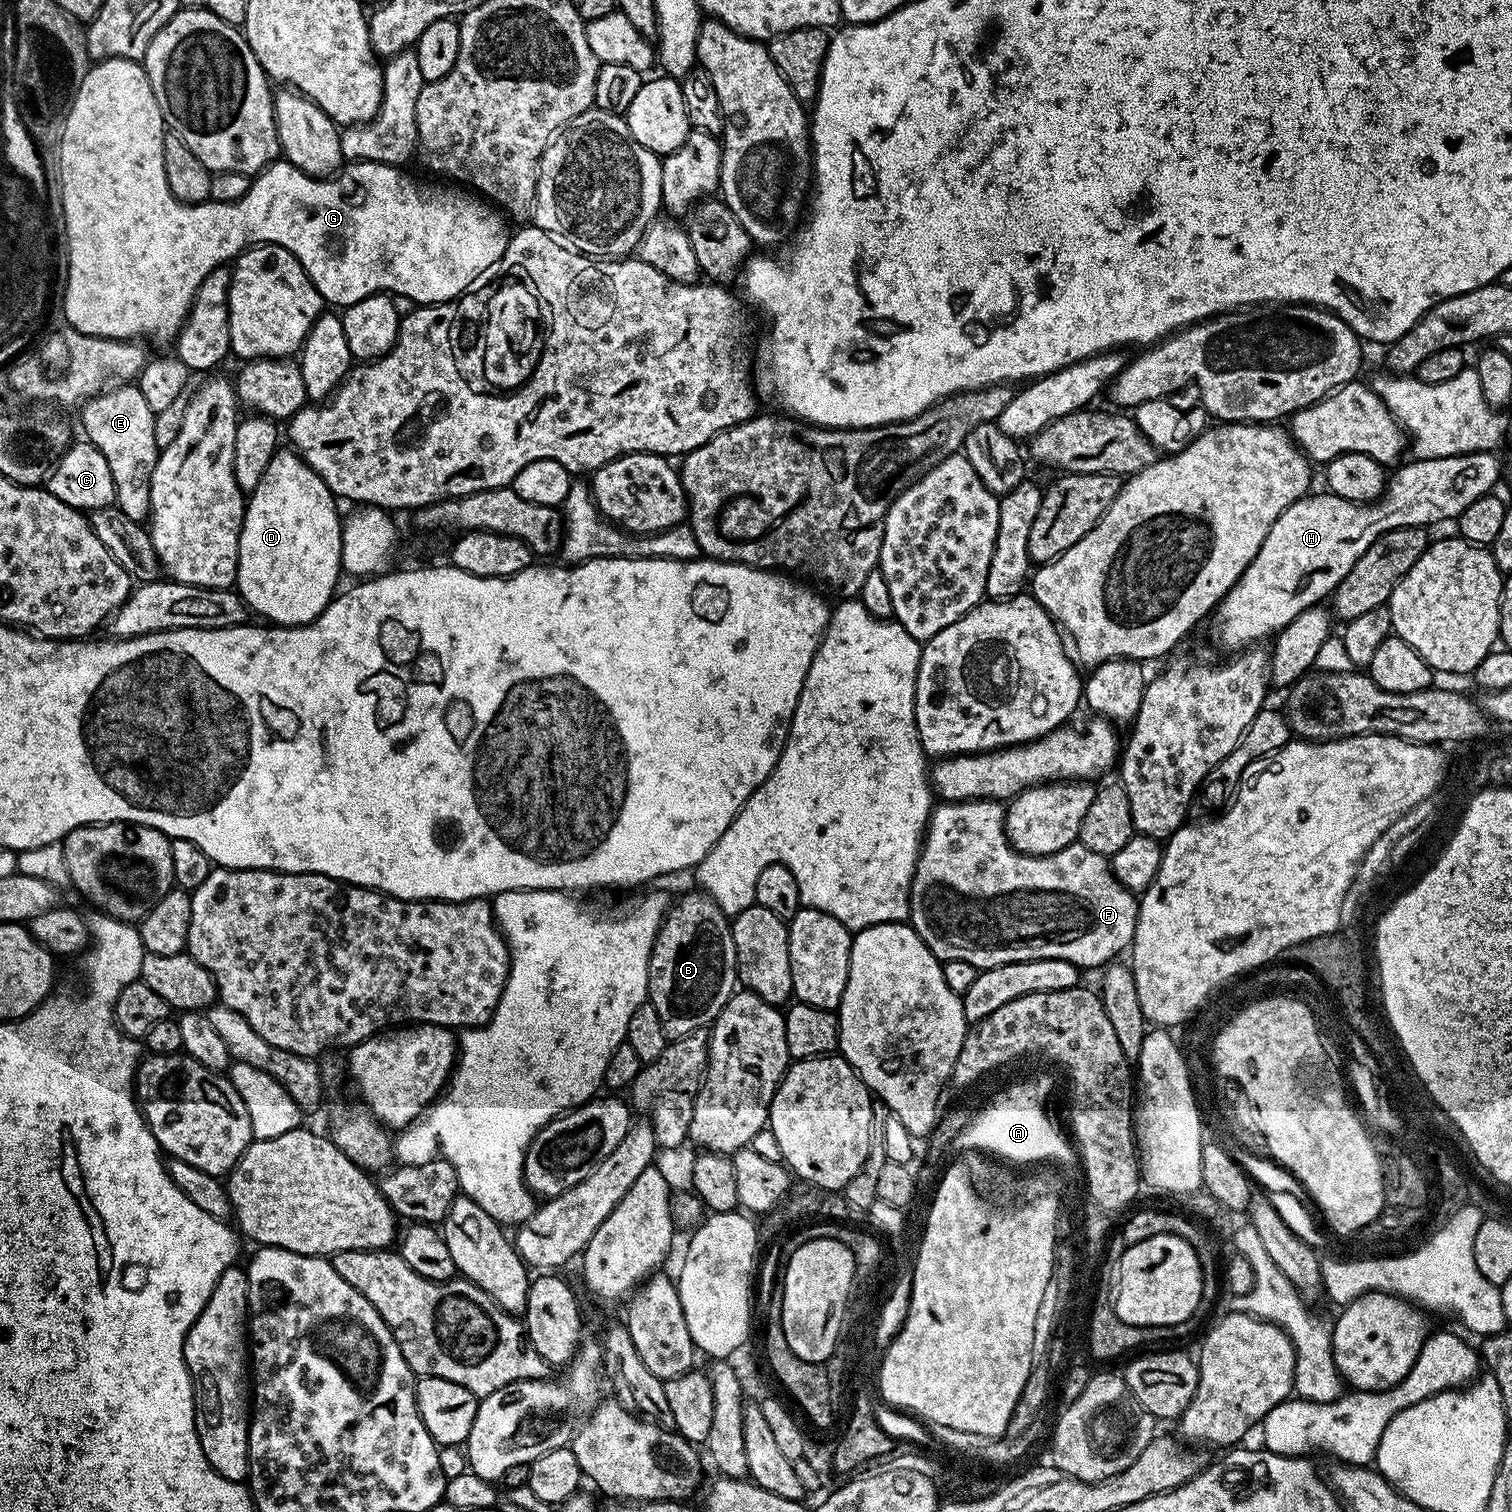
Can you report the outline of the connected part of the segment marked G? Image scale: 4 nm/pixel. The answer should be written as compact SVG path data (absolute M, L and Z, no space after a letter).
M114 58L101 60L89 67L86 78L82 78L82 86L78 86L78 94L66 118L60 147L60 181L62 182L60 201L64 207L62 213L64 228L68 231L68 285L64 288L64 316L68 319L65 321L82 334L101 336L107 340L130 341L144 338L140 336L149 336L160 344L171 345L185 327L188 311L192 309L194 302L194 294L198 286L202 286L202 278L206 278L210 270L223 268L229 262L235 261L236 257L245 251L246 246L269 243L271 236L268 235L271 232L284 232L282 237L284 248L298 258L298 262L314 282L318 294L329 305L340 304L339 306L347 306L377 294L406 294L406 298L410 298L417 306L446 304L463 296L477 281L484 278L479 276L486 275L488 271L491 273L506 254L510 228L504 225L505 217L487 199L481 198L475 191L464 186L449 186L447 183L444 183L445 185L419 184L404 173L403 167L394 164L375 164L369 160L352 162L341 167L334 178L317 178L306 175L287 160L280 158L269 164L253 179L250 190L244 197L238 198L238 202L183 204L178 198L174 198L174 194L170 194L170 186L166 186L166 170L162 166L162 142L165 131L164 115L158 106L158 98L154 98L154 90L150 86L150 78L146 74L143 63Z

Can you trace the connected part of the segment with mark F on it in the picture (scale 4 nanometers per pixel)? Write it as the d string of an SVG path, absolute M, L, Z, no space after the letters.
M961 800L959 802L940 802L932 809L928 817L928 827L922 837L920 856L916 860L916 869L912 879L912 896L908 899L908 911L912 928L926 942L926 946L943 962L962 958L962 962L970 962L978 970L997 968L1003 964L1014 962L1030 962L1031 960L1049 960L1058 958L1076 965L1081 970L1087 968L1103 969L1109 962L1115 961L1120 951L1131 945L1136 933L1136 919L1140 913L1137 897L1126 886L1118 882L1112 873L1109 857L1094 854L1085 844L1075 843L1058 850L1049 856L1024 856L1017 852L1008 842L1004 832L1004 814L1006 808L998 800Z

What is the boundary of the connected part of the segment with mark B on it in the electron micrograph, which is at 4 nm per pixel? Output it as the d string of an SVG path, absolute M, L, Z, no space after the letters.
M695 891L686 893L677 904L675 901L674 906L669 907L650 954L648 1000L654 1010L658 1010L658 1018L662 1018L662 1030L666 1030L670 1038L707 1029L738 988L734 938L729 917L724 915L707 892Z

